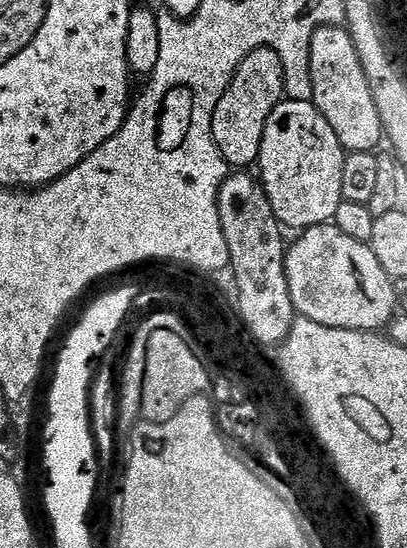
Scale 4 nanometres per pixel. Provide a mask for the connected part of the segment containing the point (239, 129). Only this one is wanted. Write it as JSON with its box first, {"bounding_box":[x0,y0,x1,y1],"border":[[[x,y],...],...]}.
{"bounding_box":[213,49,285,171],"border":[[[274,49],[251,51],[251,55],[247,55],[247,59],[243,59],[239,71],[235,71],[223,99],[219,99],[219,107],[215,107],[213,112],[215,147],[219,147],[223,159],[234,170],[245,171],[250,168],[248,165],[256,166],[258,164],[261,155],[261,144],[263,143],[263,127],[267,127],[267,119],[271,115],[271,111],[275,111],[275,107],[284,97],[285,68],[279,59],[279,55]]]}

